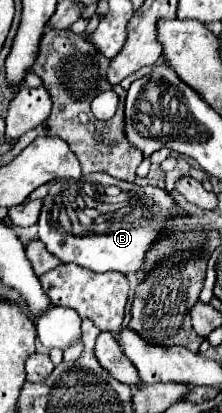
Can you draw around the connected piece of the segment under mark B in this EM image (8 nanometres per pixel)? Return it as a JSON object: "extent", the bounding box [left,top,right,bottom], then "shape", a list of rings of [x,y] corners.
{"extent":[39,172,177,272],"shape":[[[103,172],[81,176],[79,180],[57,180],[51,184],[43,208],[39,214],[39,240],[45,244],[45,248],[57,256],[63,264],[77,264],[81,268],[93,270],[93,272],[137,272],[143,266],[145,250],[159,238],[159,230],[171,220],[171,212],[175,212],[177,206],[173,198],[153,186],[137,186],[129,184],[117,178],[109,178]]]}

